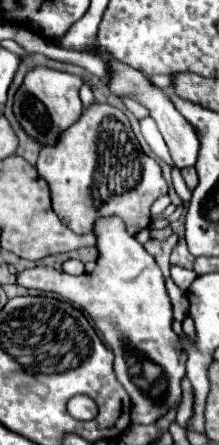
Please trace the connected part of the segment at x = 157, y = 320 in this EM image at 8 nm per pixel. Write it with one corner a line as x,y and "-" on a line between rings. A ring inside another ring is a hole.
119,216
99,218
93,224
93,234
97,238
95,246
99,250
97,266
93,272
81,274
81,276
69,276
69,274
61,272
63,274
63,278
61,278
61,276
57,276
57,270
53,270
49,266
35,266
35,268
27,268
27,270
19,272
17,284
25,286
25,288
45,290
45,292
57,292
57,294
65,296
73,306
77,306
77,309
83,313
87,312
87,317
115,354
115,374
117,374
119,382
123,384
123,388
131,396
133,424
153,424
155,420
165,416
173,404
179,404
181,378
185,376
185,360
187,360
187,356
181,348
179,336
171,328
173,312
171,312
171,302
169,302
169,296
165,290
165,280
163,280
163,274
161,274
155,258
143,248
141,242
137,242
135,236
131,236
127,232
127,226
123,224
123,220
119,220

